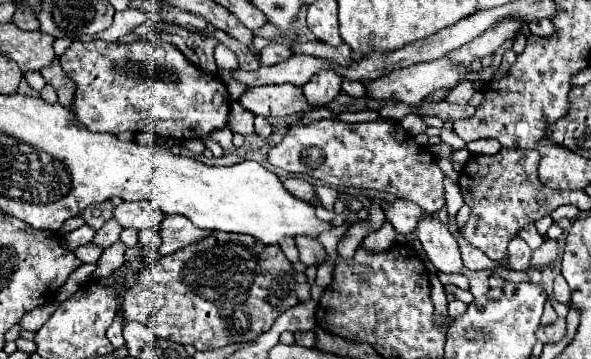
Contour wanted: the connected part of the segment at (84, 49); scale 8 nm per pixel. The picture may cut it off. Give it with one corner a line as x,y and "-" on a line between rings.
76,40
60,56
60,66
76,84
72,112
92,132
154,132
164,138
188,140
206,138
212,130
228,124
230,96
224,82
190,64
174,44
162,40
138,40
132,44

